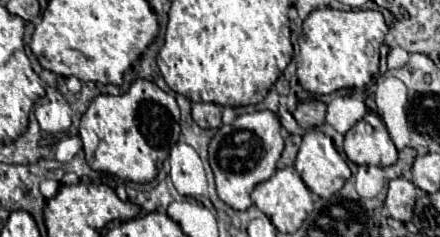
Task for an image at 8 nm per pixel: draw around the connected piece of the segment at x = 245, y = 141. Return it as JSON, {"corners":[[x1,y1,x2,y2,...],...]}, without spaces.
{"corners":[[270,110,242,114,230,126,220,126,210,140,210,168,216,176,216,192,222,202,234,210,252,206,252,190,256,184,266,182,276,172,276,162,284,150,284,130,280,120]]}

